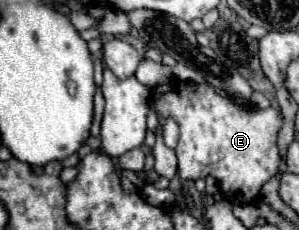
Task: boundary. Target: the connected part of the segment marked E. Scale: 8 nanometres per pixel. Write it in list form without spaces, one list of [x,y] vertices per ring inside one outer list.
[[[162,84],[154,90],[154,108],[164,118],[172,116],[180,126],[176,146],[178,176],[182,180],[198,180],[214,176],[224,196],[236,204],[252,204],[258,200],[260,188],[280,166],[276,136],[282,126],[282,114],[276,108],[258,110],[240,108],[220,98],[210,84]]]

